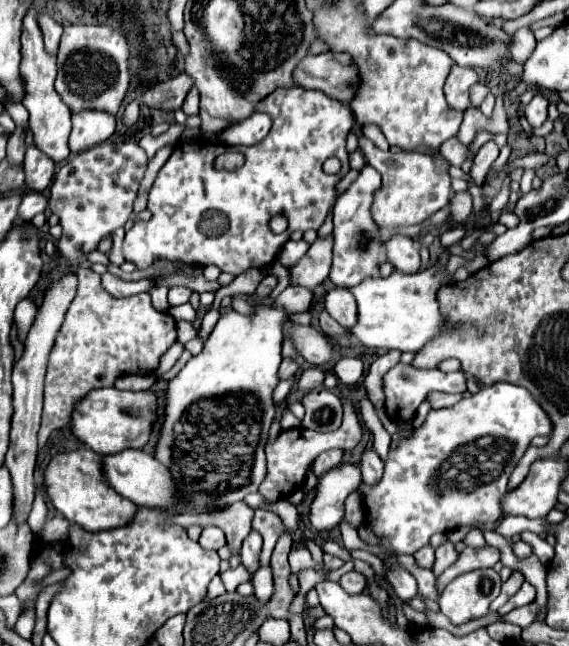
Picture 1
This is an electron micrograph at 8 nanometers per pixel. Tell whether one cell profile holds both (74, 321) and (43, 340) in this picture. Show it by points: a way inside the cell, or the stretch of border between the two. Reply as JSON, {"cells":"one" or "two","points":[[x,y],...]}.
{"cells":"two","points":[[42,420],[44,378],[48,358],[55,344],[57,333],[63,324],[65,313],[77,292],[78,279],[75,274],[72,274],[71,270]]}

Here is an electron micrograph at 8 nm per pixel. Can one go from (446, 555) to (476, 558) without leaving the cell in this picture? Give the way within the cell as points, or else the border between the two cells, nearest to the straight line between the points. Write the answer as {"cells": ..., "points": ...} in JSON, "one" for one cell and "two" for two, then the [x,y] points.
{"cells":"two","points":[[436,576],[439,576],[453,565],[458,559],[459,553]]}

